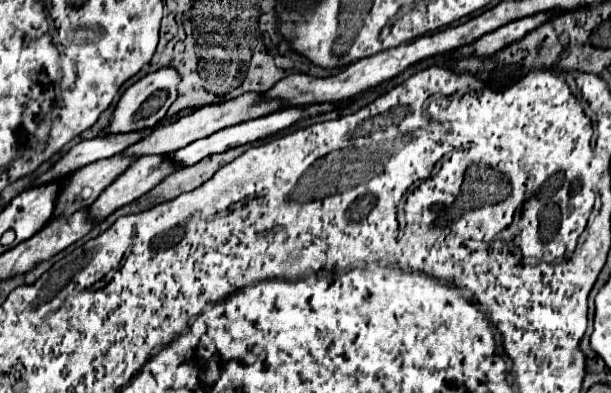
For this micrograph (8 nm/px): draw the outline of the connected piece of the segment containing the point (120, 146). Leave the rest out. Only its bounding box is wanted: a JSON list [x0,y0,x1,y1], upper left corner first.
[34,128,154,184]

